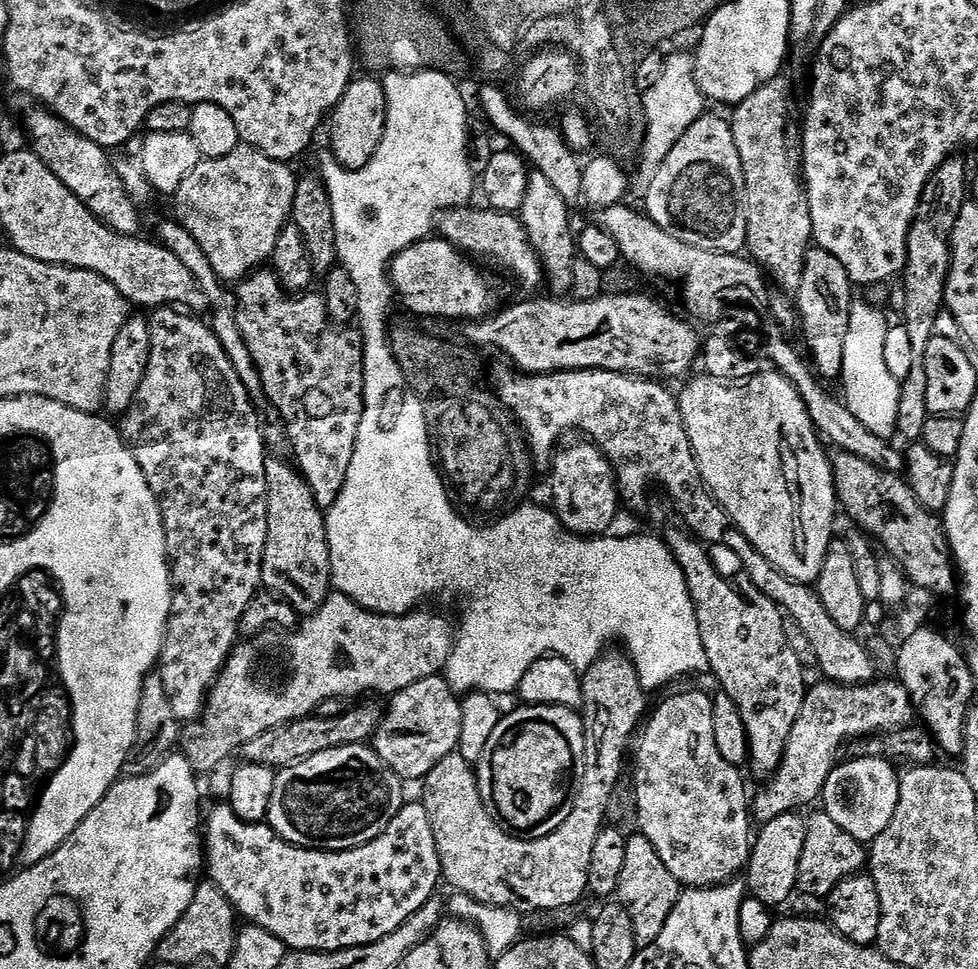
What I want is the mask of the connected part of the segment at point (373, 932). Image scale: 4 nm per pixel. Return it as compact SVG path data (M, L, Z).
M227 802L217 804L220 805L209 816L208 813L206 816L207 879L216 884L218 890L222 890L224 897L236 907L237 913L243 919L245 916L245 921L248 924L256 924L260 928L270 930L270 934L274 934L274 938L278 938L284 943L285 949L297 952L337 952L343 948L357 948L358 946L366 946L370 942L378 942L378 938L386 938L386 934L394 934L394 930L398 930L398 926L402 926L402 922L406 922L415 912L422 910L422 906L426 906L426 902L437 895L436 887L442 884L440 859L434 842L434 830L430 830L430 818L423 803L405 803L404 809L397 814L394 822L390 822L390 826L386 826L386 830L382 830L382 834L378 834L378 838L374 838L374 842L351 848L345 852L317 852L311 848L300 848L297 844L286 842L267 823L246 824L238 818L238 814L234 814L234 810Z

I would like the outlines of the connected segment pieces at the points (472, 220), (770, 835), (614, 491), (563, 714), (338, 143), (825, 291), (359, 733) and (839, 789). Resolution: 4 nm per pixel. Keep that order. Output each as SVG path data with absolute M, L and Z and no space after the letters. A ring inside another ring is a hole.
M487 206L472 208L448 208L438 217L438 232L443 239L459 251L467 254L473 261L488 259L496 268L509 272L514 279L526 287L532 288L541 283L542 269L540 258L528 243L528 231L520 223L519 215L511 212L494 212Z
M799 811L787 812L762 825L755 833L752 855L748 858L746 869L746 888L751 899L776 910L779 909L779 904L784 904L791 898L792 892L797 891L798 862L802 862L802 846L806 846L806 820Z
M591 442L561 447L551 465L552 504L556 517L566 531L574 536L595 538L611 533L616 511L622 508L620 493L616 487L616 474L603 452Z
M520 706L509 716L501 715L493 740L475 765L482 802L494 809L503 832L530 840L548 836L574 810L585 754L584 717L579 711L562 706Z
M353 79L346 94L342 94L342 98L330 113L332 129L328 132L328 140L332 143L332 156L340 163L341 169L350 172L366 166L370 158L374 158L386 130L386 90L379 79L368 79L372 80Z
M819 246L809 247L804 255L802 286L795 297L798 309L798 322L803 328L804 340L808 343L807 355L815 371L825 381L836 380L842 370L842 354L846 351L846 330L850 326L850 310L854 303L854 285L846 274L846 266ZM812 355L812 356L811 356ZM828 379L828 380L827 380Z
M360 704L349 707L338 718L322 718L310 715L301 720L286 722L282 726L274 726L274 730L266 730L266 734L258 734L258 738L250 738L242 749L243 759L250 764L270 766L274 769L289 768L314 754L322 754L322 750L334 750L351 744L362 744L375 737L382 719L382 708L376 704Z
M878 756L846 760L837 763L826 782L822 811L834 818L834 822L838 822L838 826L842 826L842 830L846 830L846 834L855 840L871 842L878 838L878 834L882 834L882 830L886 830L886 826L890 826L890 818L894 818L900 793L900 776L893 765Z

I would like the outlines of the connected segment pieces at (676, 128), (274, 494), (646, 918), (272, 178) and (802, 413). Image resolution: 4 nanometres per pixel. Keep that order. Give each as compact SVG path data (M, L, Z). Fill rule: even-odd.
M680 52L677 56L672 56L668 61L664 64L664 69L660 72L660 77L657 78L656 81L653 82L652 85L649 86L648 92L645 91L643 93L644 97L644 113L646 114L646 122L648 123L644 128L645 140L642 149L642 157L644 156L644 168L646 170L645 173L651 174L656 171L657 168L660 167L661 164L664 163L664 159L666 158L666 154L670 154L670 150L674 150L674 146L678 142L678 138L682 138L682 134L686 134L686 130L690 130L690 126L694 126L694 122L699 116L705 115L706 108L704 108L704 104L706 105L706 98L702 94L702 90L698 86L698 82L696 81L696 69L694 67L694 60L691 55L688 56L684 52Z
M275 458L266 462L268 537L260 583L277 600L283 600L297 614L305 617L314 615L333 591L328 521L314 502L308 483L289 461L288 464Z
M641 832L629 835L617 897L619 903L630 914L630 922L634 922L637 945L652 944L658 938L658 934L662 934L662 926L666 926L666 918L670 918L680 899L681 891L682 886L670 870L666 870L665 863L649 839Z
M241 143L240 147L226 154L226 158L201 159L200 164L186 174L186 182L178 186L174 194L175 219L194 234L194 242L202 246L202 254L210 258L210 266L214 266L214 274L218 274L221 281L239 282L271 261L274 246L278 246L282 230L290 223L294 206L298 176L288 168L291 167L285 161L270 158L262 150Z
M761 370L743 382L725 382L707 374L699 375L693 375L687 381L689 384L681 392L678 392L678 399L682 418L686 422L690 434L690 446L694 446L694 458L698 462L698 470L702 470L702 478L708 483L708 488L716 497L716 501L728 511L728 516L732 519L736 531L742 533L756 547L758 554L762 554L762 558L769 560L779 572L786 574L791 580L815 585L816 579L822 574L822 562L834 539L832 523L836 520L836 512L838 516L838 501L836 483L832 477L832 461L829 453L827 451L824 453L825 445L812 424L810 414L798 394L798 390L781 372L775 370Z

